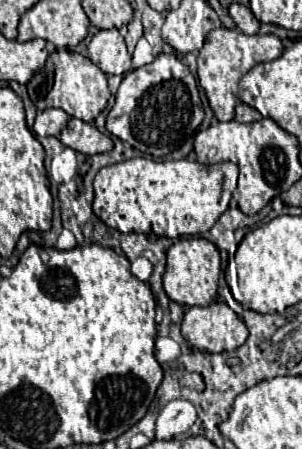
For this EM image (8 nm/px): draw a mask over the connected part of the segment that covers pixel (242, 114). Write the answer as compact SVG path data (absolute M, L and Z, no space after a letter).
M238 104L236 106L236 120L238 122L256 122L256 120L260 120L262 116L258 114L258 110L254 110L252 106L248 106L248 104Z

